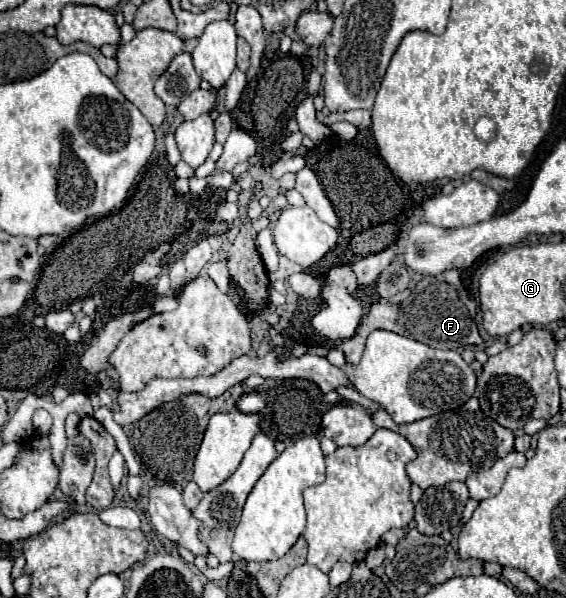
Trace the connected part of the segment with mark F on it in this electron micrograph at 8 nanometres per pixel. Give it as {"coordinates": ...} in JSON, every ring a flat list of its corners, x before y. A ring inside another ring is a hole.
{"coordinates":[[447,270,437,276,425,276,419,282,419,292,415,292,411,298,399,304,389,304,385,300,375,302,369,314,361,320,355,336,343,340,339,348,345,352,347,362,355,366,361,360,365,340,369,332,373,330,391,330,391,332,397,332,401,336,419,340,423,344,429,344,441,350,459,350,463,346,479,346,483,344,483,338,479,336,477,326,475,326,475,310,477,310,477,304,463,288,457,270]]}

